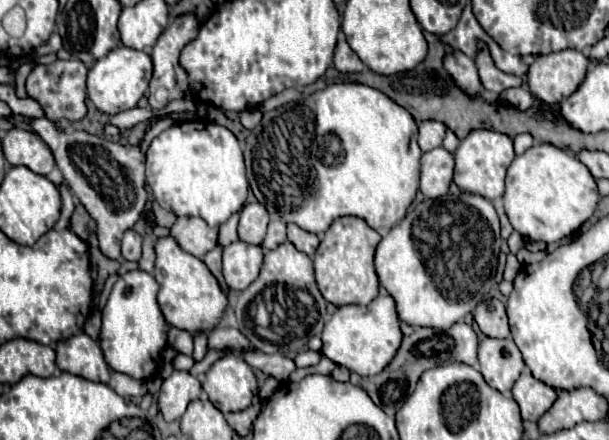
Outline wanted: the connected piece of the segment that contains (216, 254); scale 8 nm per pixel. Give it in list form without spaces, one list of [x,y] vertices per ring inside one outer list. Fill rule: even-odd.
[[[216,245],[210,253],[206,253],[204,255],[204,259],[202,259],[204,263],[206,263],[206,267],[210,269],[210,273],[218,279],[218,283],[220,283],[220,289],[224,291],[224,293],[228,293],[230,289],[228,289],[228,285],[224,283],[224,277],[222,277],[222,247],[220,245]]]

